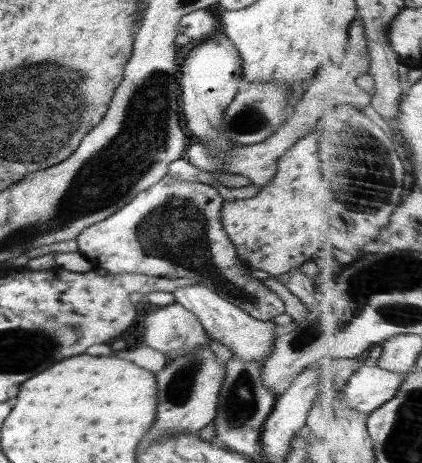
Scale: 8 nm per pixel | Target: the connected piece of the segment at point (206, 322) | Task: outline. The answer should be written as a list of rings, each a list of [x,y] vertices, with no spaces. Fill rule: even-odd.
[[[201,284],[184,285],[172,293],[174,293],[176,303],[181,304],[198,317],[209,338],[228,346],[234,358],[246,361],[246,363],[262,363],[264,359],[269,358],[268,353],[273,351],[276,339],[274,337],[276,324],[273,320],[258,320]]]

